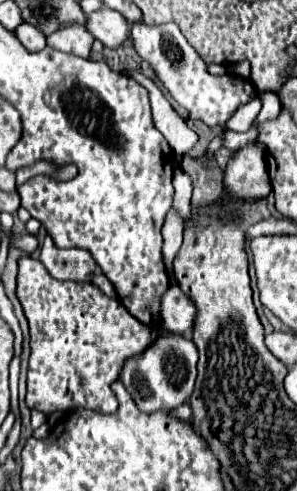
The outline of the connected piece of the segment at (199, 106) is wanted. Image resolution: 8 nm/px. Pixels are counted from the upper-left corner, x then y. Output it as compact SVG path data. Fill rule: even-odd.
M138 22L130 30L130 38L134 42L138 56L152 66L152 70L156 72L168 94L182 108L188 110L190 118L198 118L206 126L224 126L242 104L250 102L256 96L256 88L250 80L232 74L212 76L204 60L188 44L188 40L182 36L176 24L146 26L144 22Z

